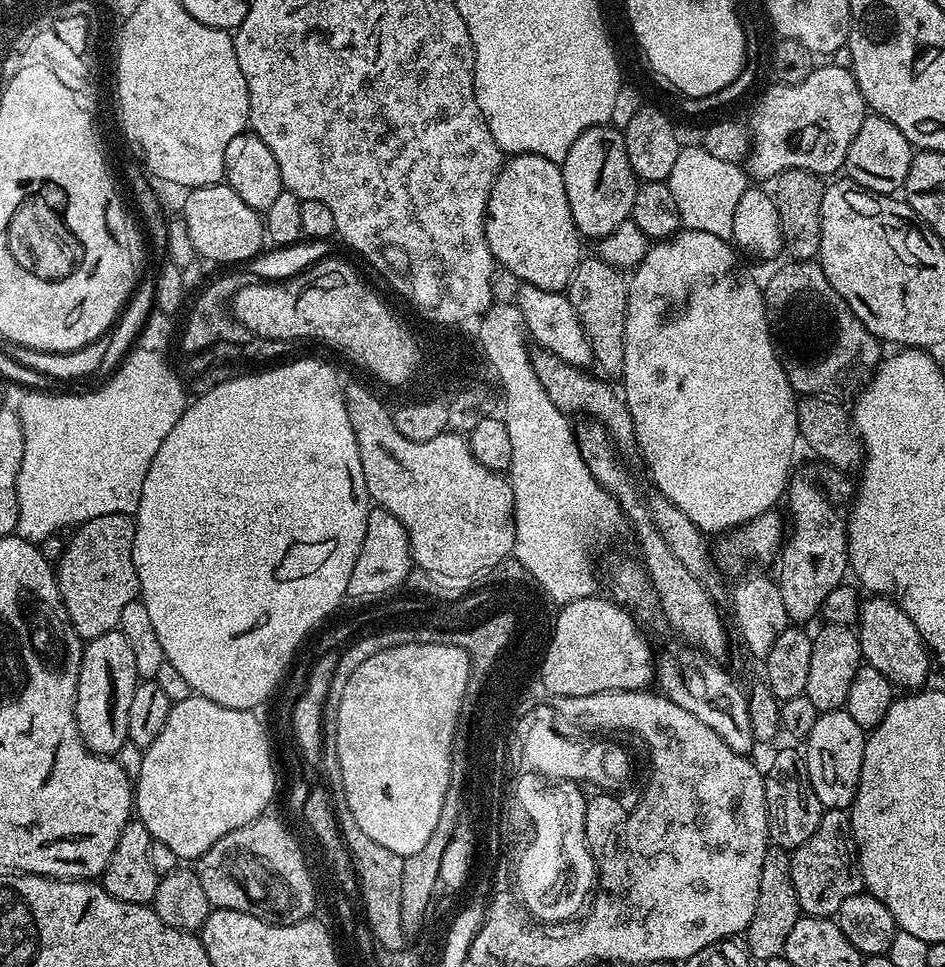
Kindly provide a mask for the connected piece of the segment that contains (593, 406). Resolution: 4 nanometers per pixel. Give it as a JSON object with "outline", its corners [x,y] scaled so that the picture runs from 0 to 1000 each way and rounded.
{"outline":[[[571,362],[568,365],[563,368],[563,377],[578,407],[582,407],[582,416],[586,416],[586,420],[590,420],[590,424],[595,424],[599,428],[619,426],[622,429],[619,431],[625,432],[630,437],[638,438],[640,446],[643,447],[644,455],[657,468],[672,468],[675,463],[673,446],[671,436],[667,432],[667,424],[660,419],[659,408],[653,402],[651,405],[643,398],[647,396],[642,392],[636,391],[634,388],[625,389],[625,384],[601,377],[592,372],[584,364]]]}

